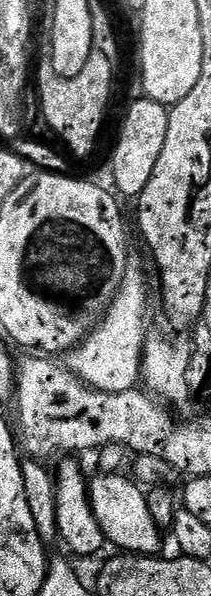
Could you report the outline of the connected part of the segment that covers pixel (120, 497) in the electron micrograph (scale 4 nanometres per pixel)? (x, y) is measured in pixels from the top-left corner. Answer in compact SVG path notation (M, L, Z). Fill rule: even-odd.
M99 474L96 478L90 479L89 497L93 508L93 516L97 516L97 524L101 524L103 537L110 545L112 542L113 545L119 546L115 548L128 554L158 555L160 553L159 537L161 537L161 531L158 524L153 520L153 515L149 512L144 487L130 477L127 478L122 478L119 474Z

